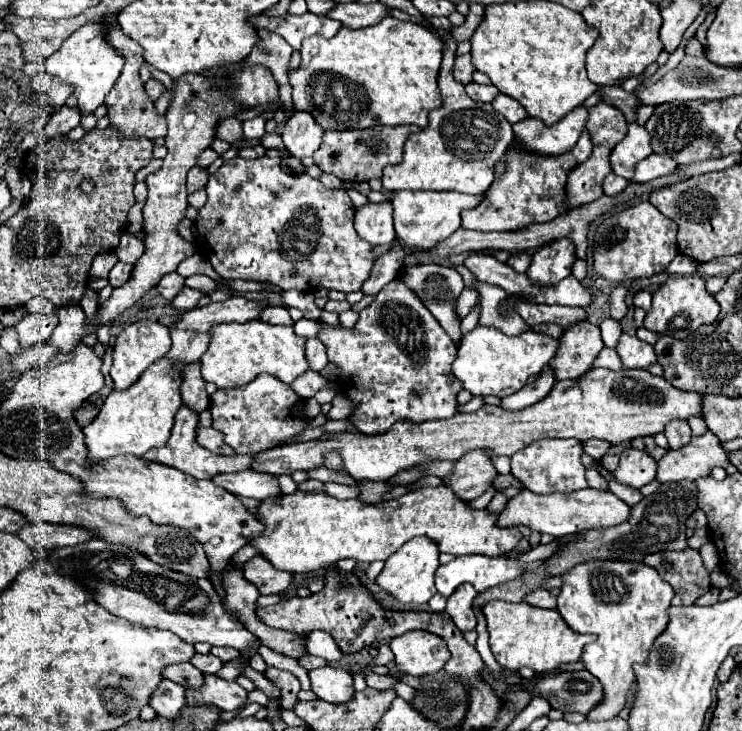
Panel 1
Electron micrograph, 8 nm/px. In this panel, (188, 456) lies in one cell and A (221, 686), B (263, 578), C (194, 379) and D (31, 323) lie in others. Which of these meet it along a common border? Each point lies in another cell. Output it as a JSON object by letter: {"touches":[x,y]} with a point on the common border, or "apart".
{"A":"apart","B":"apart","C":{"touches":[191,408]},"D":"apart"}

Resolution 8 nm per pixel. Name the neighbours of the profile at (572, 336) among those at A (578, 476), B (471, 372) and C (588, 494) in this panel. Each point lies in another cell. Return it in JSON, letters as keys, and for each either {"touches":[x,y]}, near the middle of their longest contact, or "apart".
{"A":"apart","B":{"touches":[556,350]},"C":"apart"}

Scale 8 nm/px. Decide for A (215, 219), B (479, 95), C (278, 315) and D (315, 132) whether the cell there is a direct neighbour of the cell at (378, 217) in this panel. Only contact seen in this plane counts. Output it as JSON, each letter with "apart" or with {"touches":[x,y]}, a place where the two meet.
{"A":{"touches":[357,233]},"B":"apart","C":"apart","D":"apart"}

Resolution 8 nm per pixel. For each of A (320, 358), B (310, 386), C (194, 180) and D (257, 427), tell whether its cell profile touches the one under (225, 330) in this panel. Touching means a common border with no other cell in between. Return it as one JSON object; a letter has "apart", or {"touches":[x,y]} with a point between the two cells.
{"A":{"touches":[305,355]},"B":{"touches":[298,376]},"C":"apart","D":{"touches":[253,379]}}

